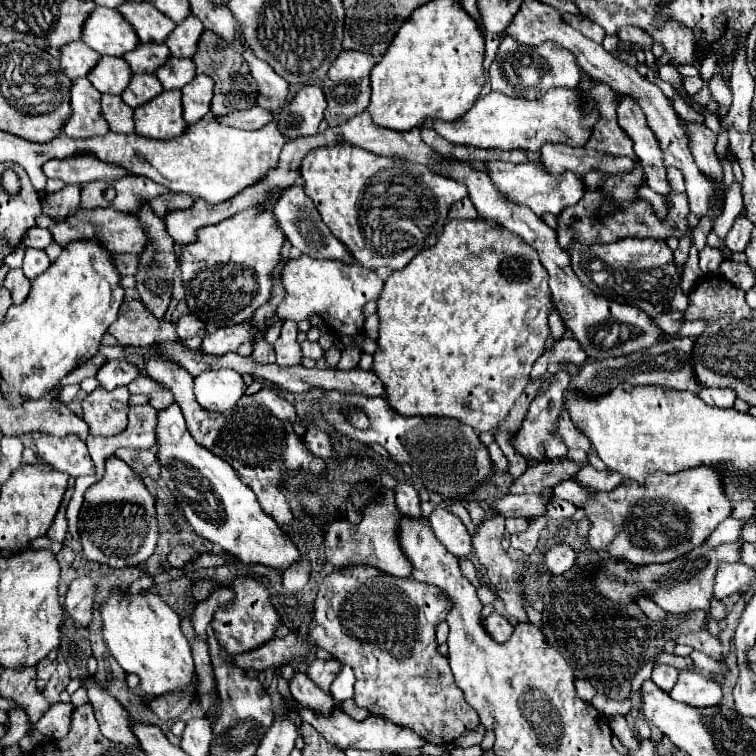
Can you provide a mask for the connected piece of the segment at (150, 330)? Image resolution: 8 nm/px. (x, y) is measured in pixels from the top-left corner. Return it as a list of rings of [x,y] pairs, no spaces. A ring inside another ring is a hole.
[[[140,299],[126,301],[120,307],[118,319],[108,329],[120,345],[152,345],[158,341],[178,339],[174,323],[158,321]]]

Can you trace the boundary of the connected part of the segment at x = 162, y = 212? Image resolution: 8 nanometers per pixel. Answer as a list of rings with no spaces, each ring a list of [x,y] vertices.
[[[162,195],[150,201],[150,207],[154,209],[154,213],[164,221],[166,213],[174,211],[174,209],[186,209],[192,205],[192,199],[188,195]]]

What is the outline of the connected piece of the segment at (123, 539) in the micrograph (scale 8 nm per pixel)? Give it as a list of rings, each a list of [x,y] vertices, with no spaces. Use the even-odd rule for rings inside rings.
[[[116,455],[106,459],[106,475],[84,495],[84,503],[78,515],[78,533],[84,557],[106,563],[114,569],[140,565],[156,549],[154,495],[144,487],[142,479]]]

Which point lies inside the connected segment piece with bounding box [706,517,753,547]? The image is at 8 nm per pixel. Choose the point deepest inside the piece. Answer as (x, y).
(727, 529)

